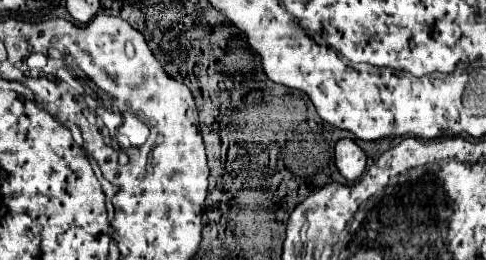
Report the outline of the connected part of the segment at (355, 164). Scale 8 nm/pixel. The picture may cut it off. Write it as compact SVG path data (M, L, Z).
M339 139L335 145L335 167L347 181L357 181L365 171L367 157L351 139Z

